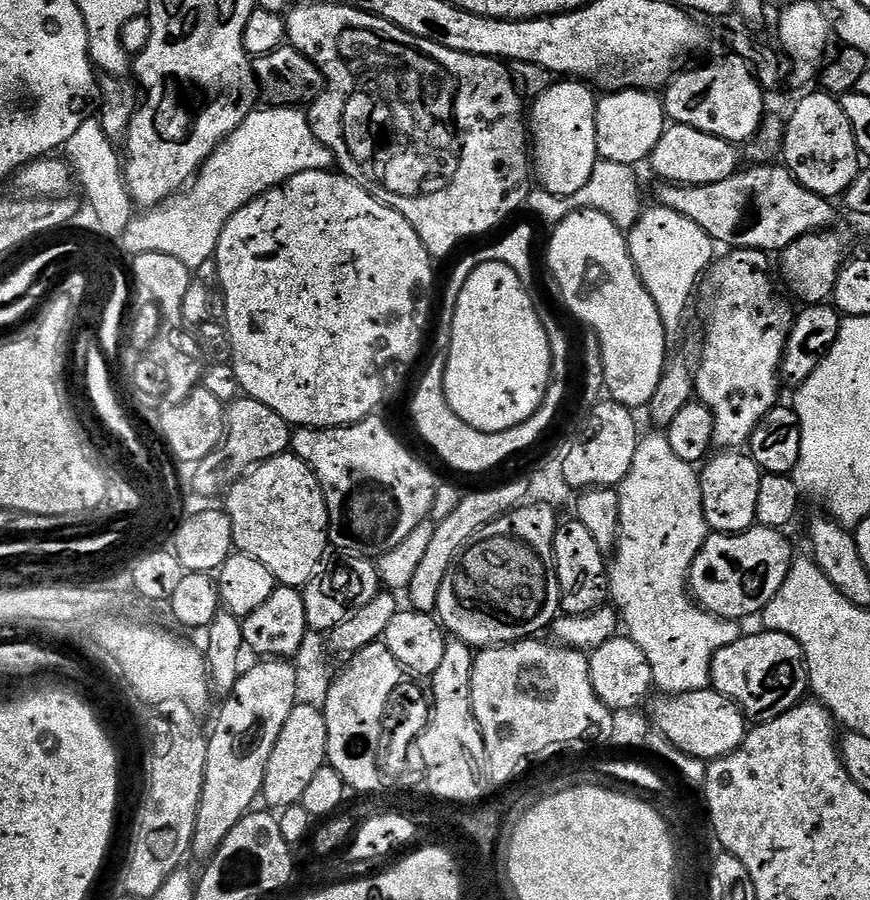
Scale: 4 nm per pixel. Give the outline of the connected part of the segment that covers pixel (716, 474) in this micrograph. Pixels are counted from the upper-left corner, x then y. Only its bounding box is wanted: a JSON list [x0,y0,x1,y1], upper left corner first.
[699,450,762,533]

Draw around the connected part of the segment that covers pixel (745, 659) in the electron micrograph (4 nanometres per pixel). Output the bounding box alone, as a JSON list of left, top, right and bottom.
[710,631,809,722]

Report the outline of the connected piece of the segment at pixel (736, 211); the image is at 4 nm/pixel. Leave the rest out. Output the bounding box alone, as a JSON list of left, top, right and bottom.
[656,162,836,254]

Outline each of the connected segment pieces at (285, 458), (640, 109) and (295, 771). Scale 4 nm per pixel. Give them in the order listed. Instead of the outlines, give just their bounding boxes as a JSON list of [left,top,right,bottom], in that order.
[[226,454,329,589],[596,88,666,166],[263,702,328,810]]

